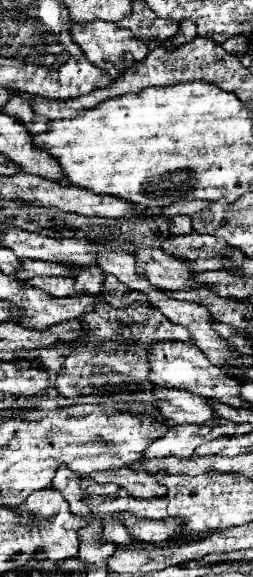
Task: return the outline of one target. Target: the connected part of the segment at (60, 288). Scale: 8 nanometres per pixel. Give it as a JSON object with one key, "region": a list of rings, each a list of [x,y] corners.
{"region":[[[37,276],[27,280],[27,286],[35,286],[45,290],[52,297],[68,297],[75,294],[75,278],[71,277],[55,277],[47,278],[47,276]]]}

